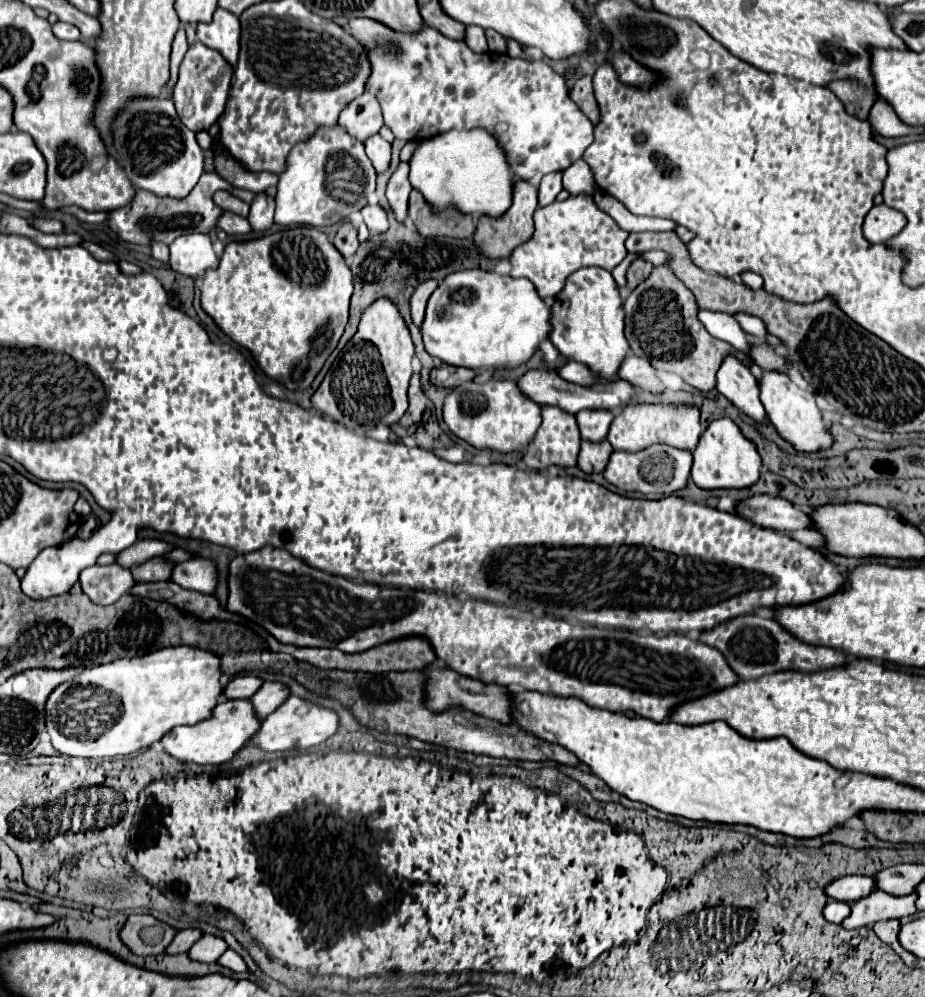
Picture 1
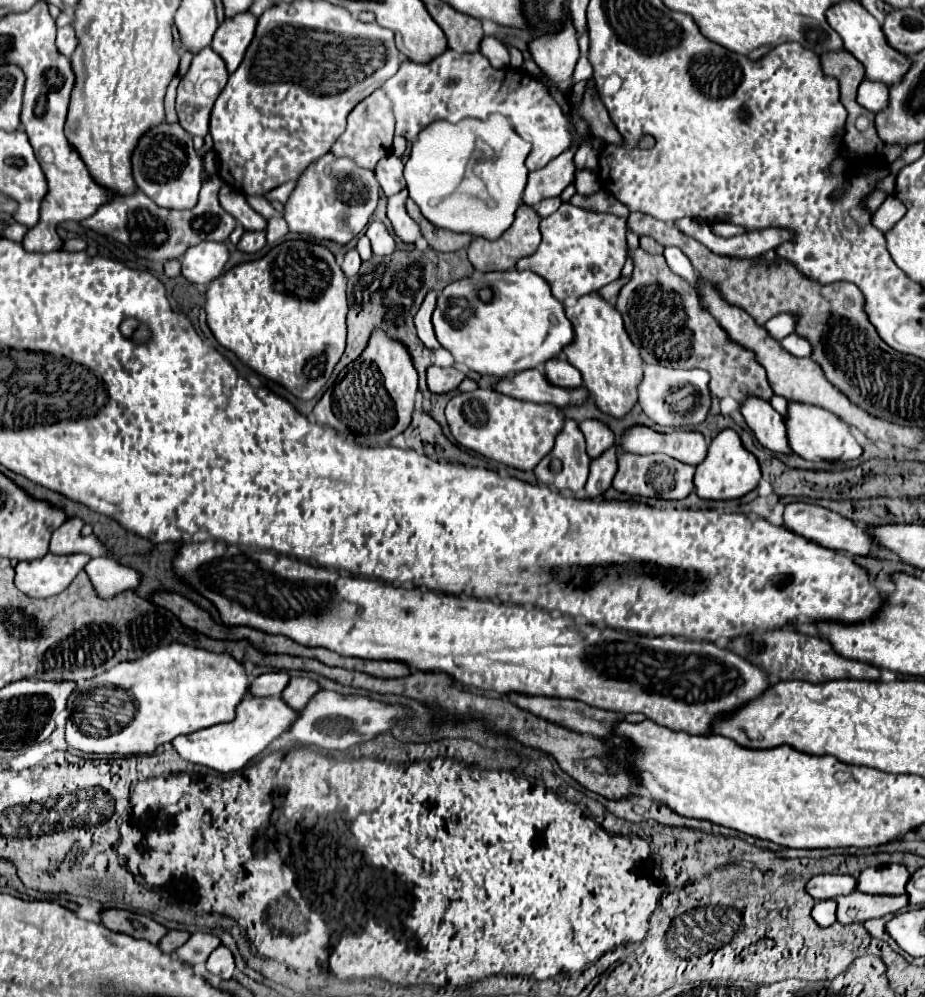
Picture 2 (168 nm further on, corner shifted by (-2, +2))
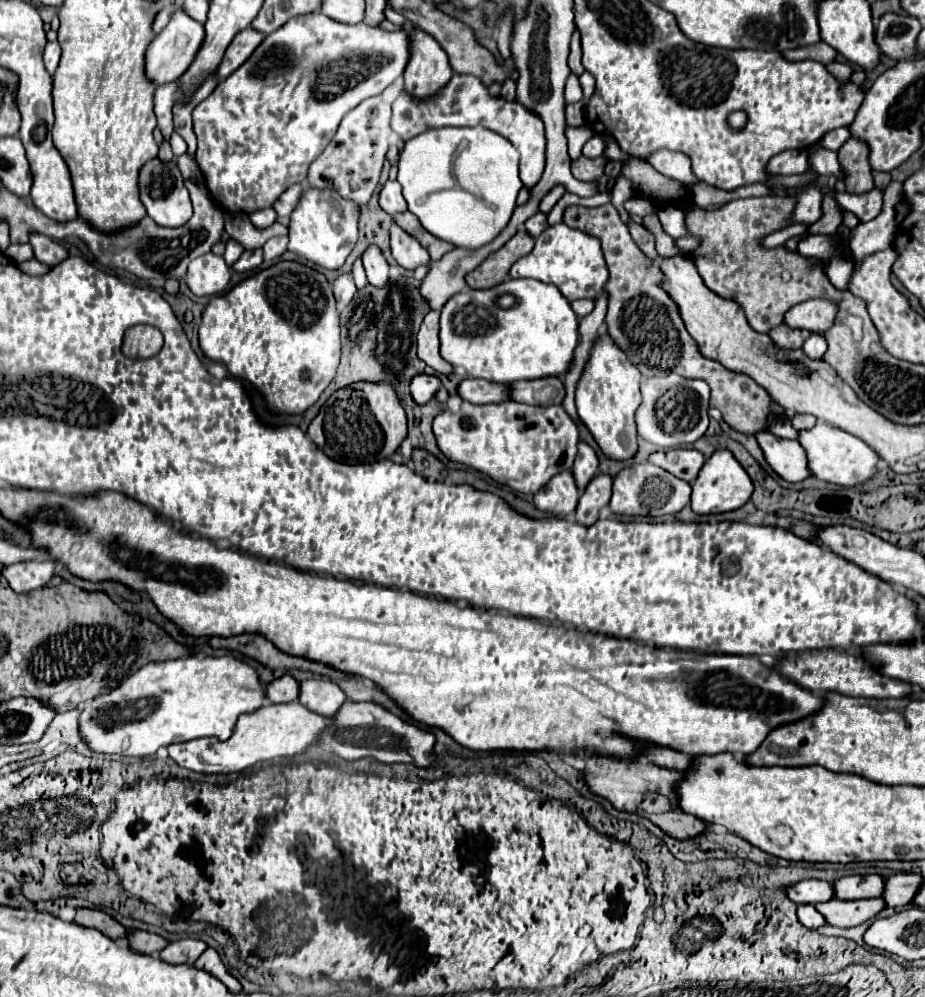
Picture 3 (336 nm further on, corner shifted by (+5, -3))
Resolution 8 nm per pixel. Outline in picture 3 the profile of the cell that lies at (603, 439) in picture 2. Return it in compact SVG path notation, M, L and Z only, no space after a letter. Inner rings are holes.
M580 441L578 443L578 455L576 455L576 461L572 467L572 475L574 475L578 489L584 491L596 473L598 473L598 457L590 445Z

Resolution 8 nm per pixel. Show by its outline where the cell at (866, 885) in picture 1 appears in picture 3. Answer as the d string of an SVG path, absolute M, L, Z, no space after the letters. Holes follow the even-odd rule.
M804 879L804 881L798 881L798 883L790 885L790 887L786 887L786 895L794 903L810 903L810 905L816 905L820 901L830 901L834 897L834 889L826 881Z

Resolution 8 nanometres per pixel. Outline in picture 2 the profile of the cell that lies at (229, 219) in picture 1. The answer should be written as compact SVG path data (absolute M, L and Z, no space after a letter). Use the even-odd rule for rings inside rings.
M245 230L237 248L247 252L247 254L253 254L257 250L261 250L265 246L265 232L253 232L253 230Z

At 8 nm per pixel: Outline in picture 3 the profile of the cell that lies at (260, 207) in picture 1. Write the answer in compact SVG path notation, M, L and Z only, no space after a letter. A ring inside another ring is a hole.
M288 237L268 239L264 245L264 261L274 263L278 257L282 257L282 253L286 251L286 245L288 245Z

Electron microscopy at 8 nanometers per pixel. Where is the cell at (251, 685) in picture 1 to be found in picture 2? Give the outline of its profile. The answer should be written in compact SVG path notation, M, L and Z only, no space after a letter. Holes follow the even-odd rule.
M267 672L261 674L257 678L253 678L251 686L249 686L249 694L253 696L279 696L283 692L283 688L289 682L289 674L287 672Z

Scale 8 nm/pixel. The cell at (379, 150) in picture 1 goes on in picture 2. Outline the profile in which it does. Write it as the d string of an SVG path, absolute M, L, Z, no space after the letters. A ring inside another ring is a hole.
M387 154L387 158L381 158L375 170L375 178L379 180L383 192L387 196L393 196L401 188L405 188L405 178L403 178L403 162L395 154Z

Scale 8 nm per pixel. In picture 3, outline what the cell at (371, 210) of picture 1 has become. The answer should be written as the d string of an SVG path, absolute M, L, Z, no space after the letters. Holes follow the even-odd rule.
M370 247L364 257L362 257L364 269L366 269L366 277L368 283L374 287L386 287L386 283L390 281L390 267L382 255L382 251L378 247Z

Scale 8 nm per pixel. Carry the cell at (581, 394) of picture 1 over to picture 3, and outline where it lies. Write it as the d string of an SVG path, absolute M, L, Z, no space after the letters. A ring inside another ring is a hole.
M464 379L456 389L464 401L470 401L476 405L508 401L508 385L486 383L484 379Z

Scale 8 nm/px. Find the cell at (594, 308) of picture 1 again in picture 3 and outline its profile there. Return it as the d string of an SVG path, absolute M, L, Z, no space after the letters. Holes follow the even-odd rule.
M600 335L576 389L578 415L592 433L602 453L612 461L626 461L638 451L634 413L640 405L640 371L630 365L626 355L614 345L610 335Z

